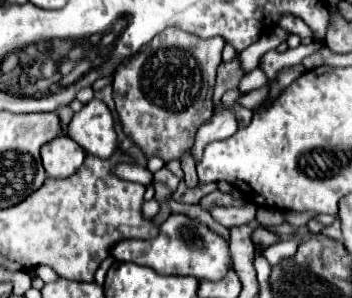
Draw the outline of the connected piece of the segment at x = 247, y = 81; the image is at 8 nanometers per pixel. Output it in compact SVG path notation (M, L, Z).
M255 68L253 72L249 72L249 74L245 74L245 76L241 78L237 90L239 90L241 94L247 94L249 90L257 90L257 88L263 86L263 84L267 84L267 78L261 74L261 68Z

